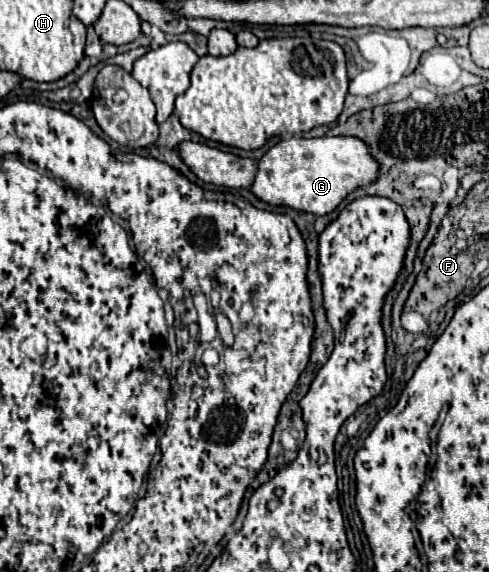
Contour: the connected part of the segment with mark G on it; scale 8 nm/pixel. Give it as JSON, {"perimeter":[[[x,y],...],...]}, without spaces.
{"perimeter":[[[284,137],[274,147],[270,147],[256,163],[258,163],[258,171],[254,175],[252,193],[260,201],[270,205],[286,205],[314,215],[332,213],[350,191],[372,183],[378,175],[378,163],[372,159],[366,143],[356,137],[318,137],[318,139]]]}

